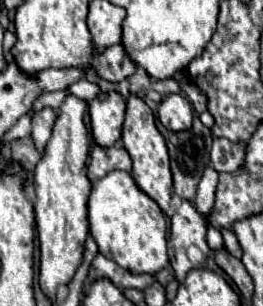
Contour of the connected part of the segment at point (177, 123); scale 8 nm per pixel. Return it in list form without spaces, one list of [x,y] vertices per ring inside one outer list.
[[[170,94],[160,102],[158,120],[168,130],[176,130],[176,132],[188,130],[188,128],[192,128],[192,118],[194,118],[194,110],[192,110],[192,104],[186,96]]]

